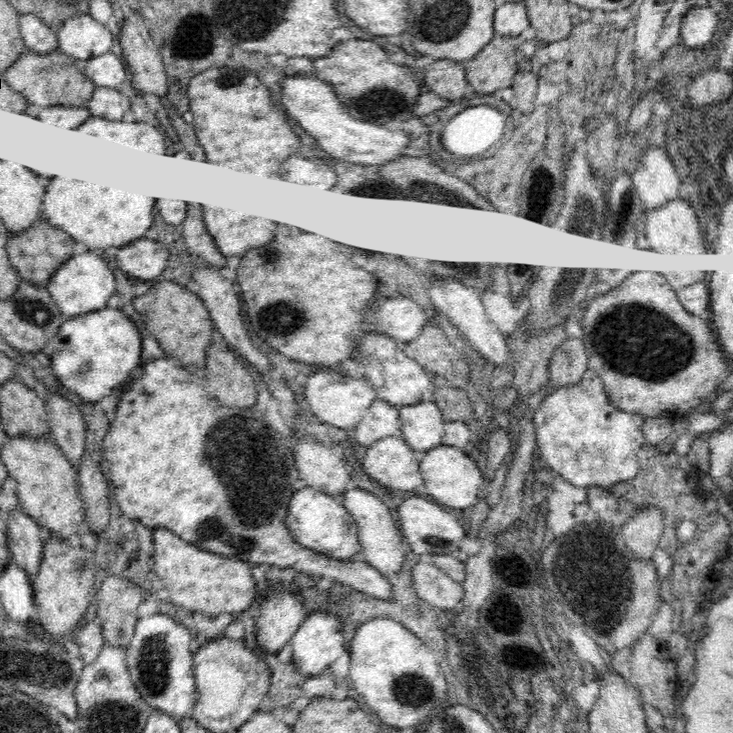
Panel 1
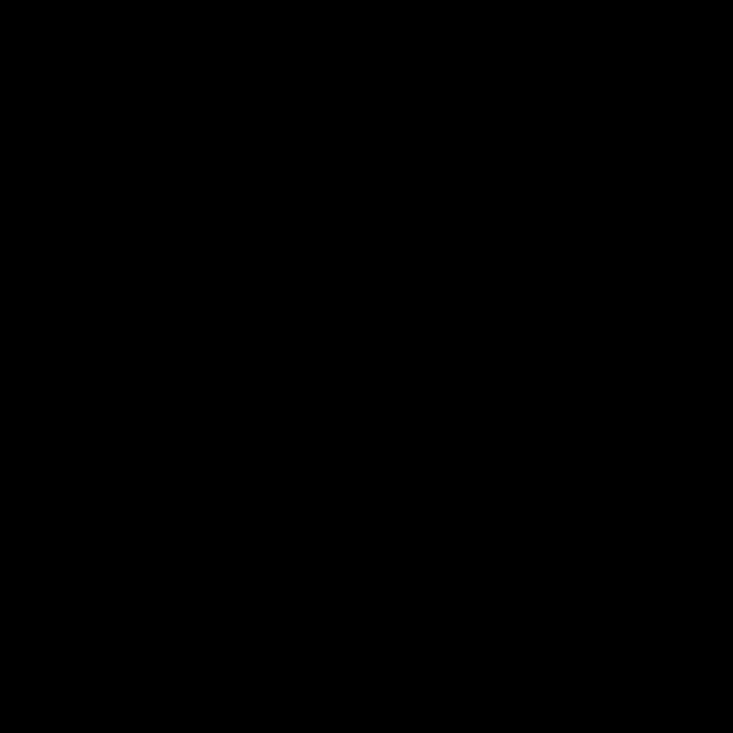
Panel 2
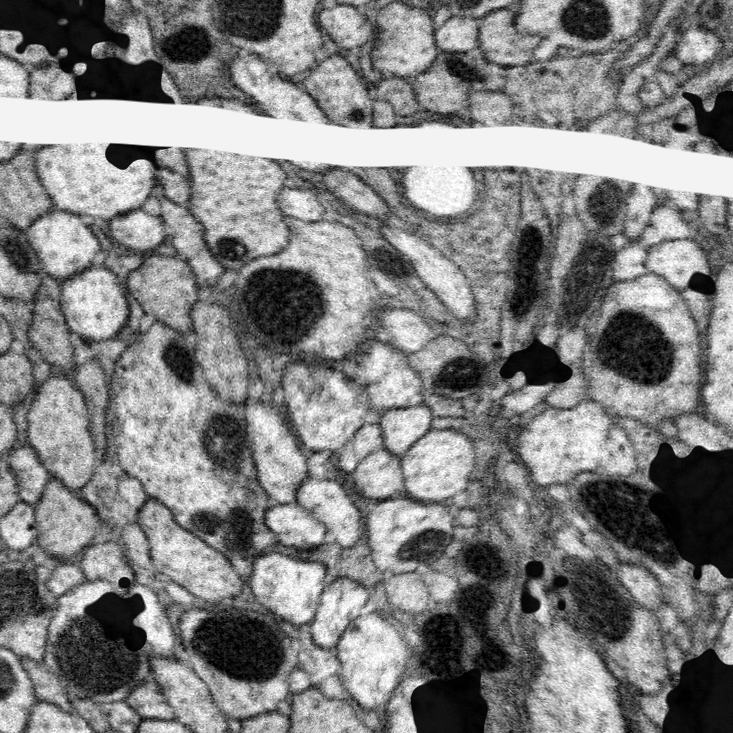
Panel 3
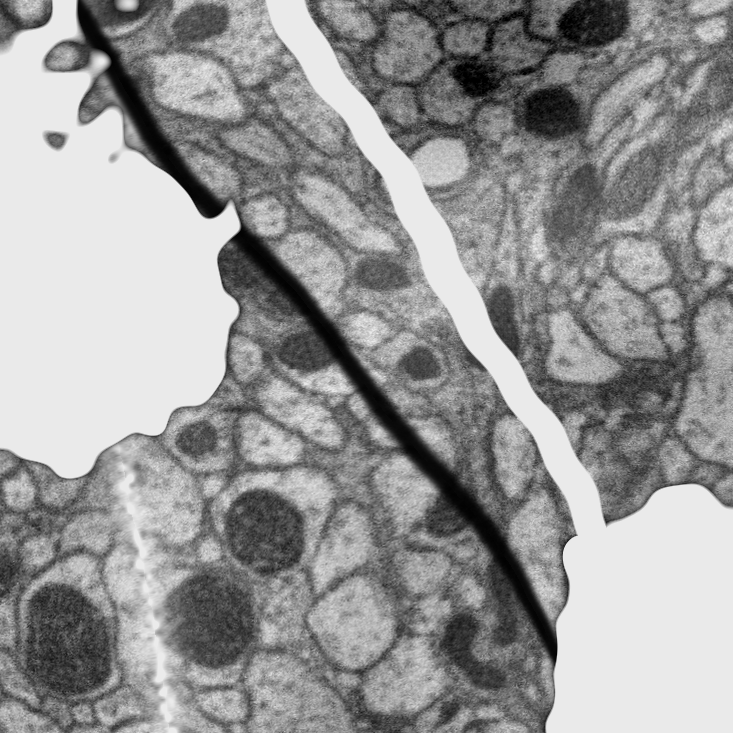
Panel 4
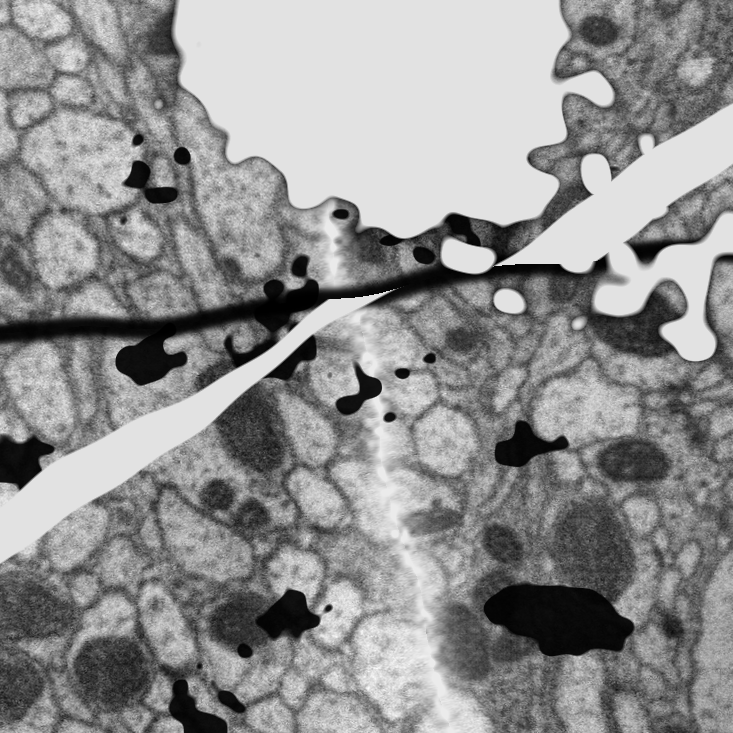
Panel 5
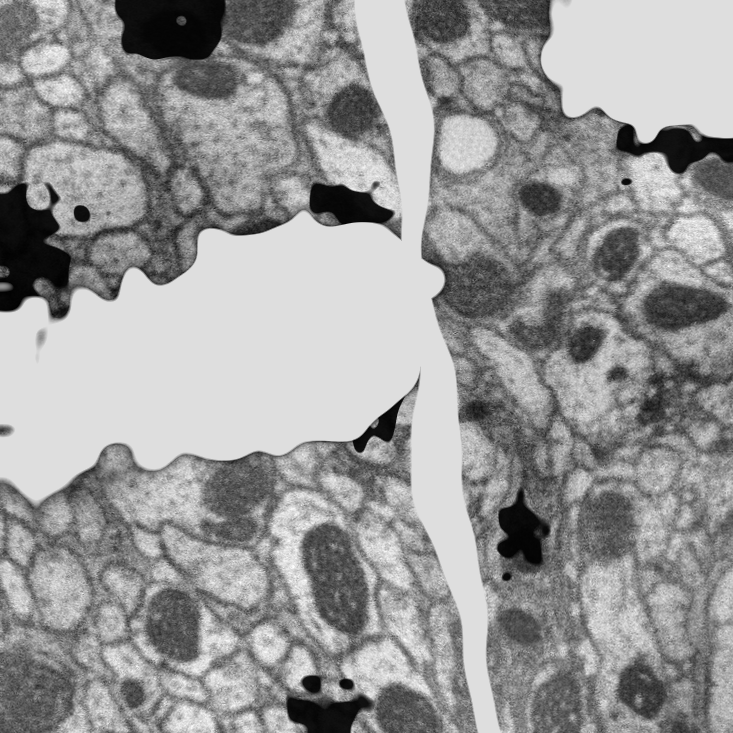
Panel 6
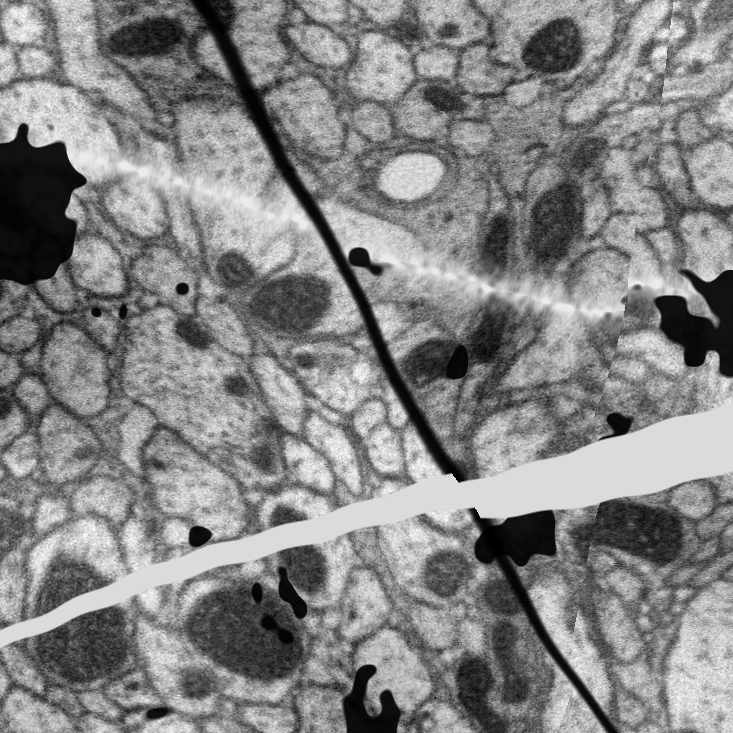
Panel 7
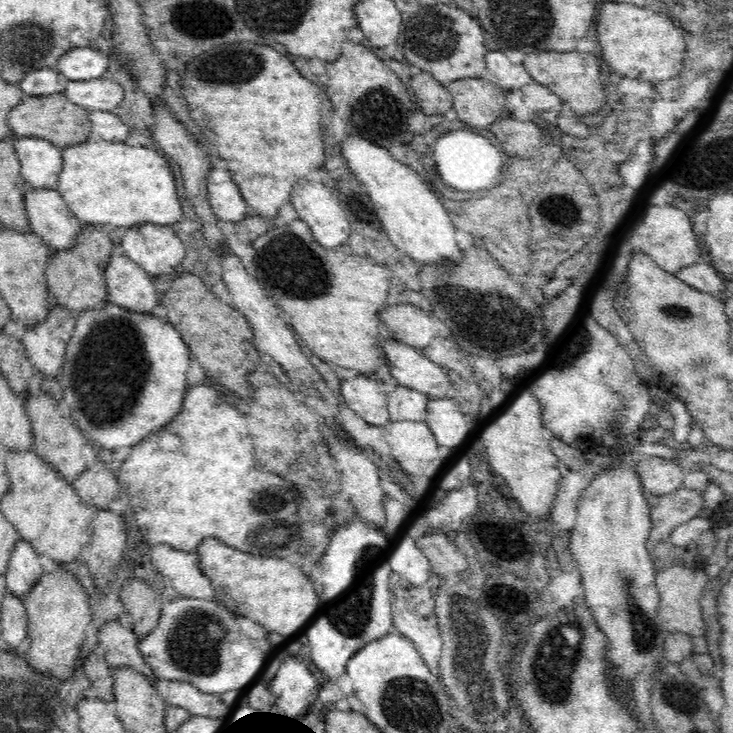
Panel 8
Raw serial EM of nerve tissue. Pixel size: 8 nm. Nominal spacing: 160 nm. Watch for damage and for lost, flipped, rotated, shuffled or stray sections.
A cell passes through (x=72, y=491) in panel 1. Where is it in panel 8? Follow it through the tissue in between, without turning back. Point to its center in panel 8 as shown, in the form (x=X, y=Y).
(x=43, y=507)

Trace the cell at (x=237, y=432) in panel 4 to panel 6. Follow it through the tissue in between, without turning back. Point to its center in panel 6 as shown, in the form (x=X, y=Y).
(x=332, y=584)

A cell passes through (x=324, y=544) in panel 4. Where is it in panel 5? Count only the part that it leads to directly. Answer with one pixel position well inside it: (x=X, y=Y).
(x=342, y=603)

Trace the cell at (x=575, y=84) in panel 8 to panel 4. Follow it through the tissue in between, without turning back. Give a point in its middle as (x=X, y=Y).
(x=510, y=48)

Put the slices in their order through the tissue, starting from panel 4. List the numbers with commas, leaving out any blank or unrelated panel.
4, 7, 3, 5, 1, 6, 8

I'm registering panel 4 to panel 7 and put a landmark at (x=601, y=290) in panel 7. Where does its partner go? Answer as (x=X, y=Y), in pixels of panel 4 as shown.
(x=614, y=310)

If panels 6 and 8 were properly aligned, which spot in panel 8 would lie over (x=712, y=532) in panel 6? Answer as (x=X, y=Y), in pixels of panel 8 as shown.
(x=721, y=534)

